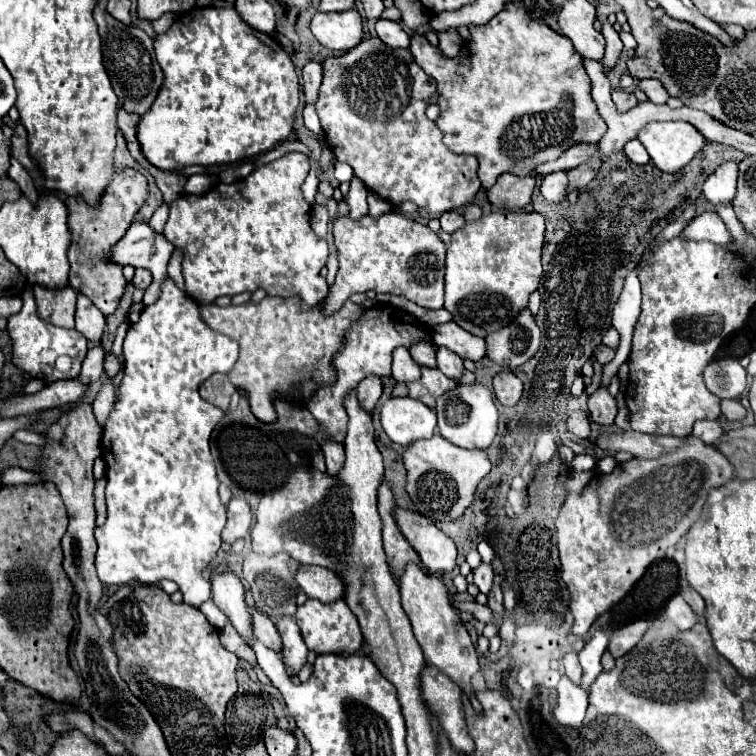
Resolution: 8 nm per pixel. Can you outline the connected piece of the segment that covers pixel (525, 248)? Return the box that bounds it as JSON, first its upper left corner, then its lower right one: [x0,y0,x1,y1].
[444,212,544,338]

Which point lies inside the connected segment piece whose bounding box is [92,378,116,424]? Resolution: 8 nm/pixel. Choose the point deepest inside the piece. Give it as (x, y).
(105, 398)

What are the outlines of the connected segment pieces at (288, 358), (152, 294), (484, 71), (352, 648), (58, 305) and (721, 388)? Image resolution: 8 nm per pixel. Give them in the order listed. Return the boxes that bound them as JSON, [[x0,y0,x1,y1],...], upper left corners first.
[[200,296,366,422],[110,222,174,306],[410,2,608,188],[296,598,362,654],[34,286,78,328],[704,358,746,398]]

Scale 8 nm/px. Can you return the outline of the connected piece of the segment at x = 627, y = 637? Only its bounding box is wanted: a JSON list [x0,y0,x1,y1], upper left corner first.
[608,620,648,658]

